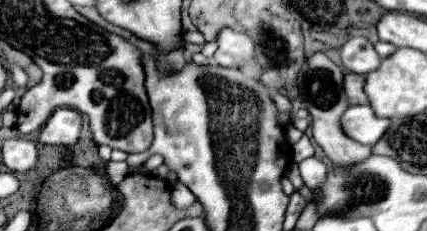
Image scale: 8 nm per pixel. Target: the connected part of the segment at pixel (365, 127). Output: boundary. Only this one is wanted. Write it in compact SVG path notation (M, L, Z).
M353 105L345 111L341 123L351 139L357 139L363 145L373 145L387 131L391 119L381 119L373 115L369 105Z

